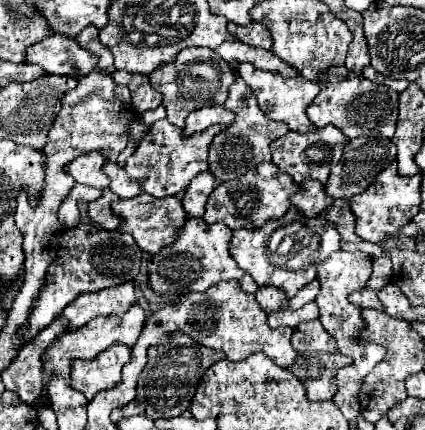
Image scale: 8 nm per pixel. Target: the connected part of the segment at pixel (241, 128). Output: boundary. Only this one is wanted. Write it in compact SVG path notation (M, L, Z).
M238 76L236 86L232 86L228 100L224 102L224 108L230 112L236 112L236 120L226 130L218 132L212 144L208 146L208 170L214 174L218 184L240 178L248 170L254 170L262 162L268 162L270 142L288 132L288 126L284 126L282 122L272 122L262 114L262 110L258 108L256 96L248 90L248 86L244 84L244 80L240 80L240 76Z

